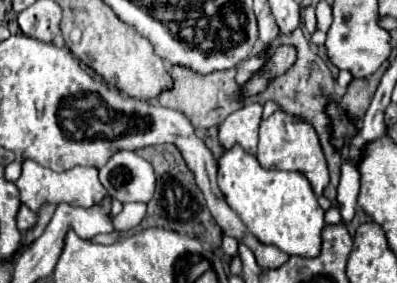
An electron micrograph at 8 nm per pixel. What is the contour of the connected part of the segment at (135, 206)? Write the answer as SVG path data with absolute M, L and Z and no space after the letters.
M140 202L126 204L124 210L114 218L114 228L120 232L128 232L140 224L144 214L146 214L146 204L140 204Z

